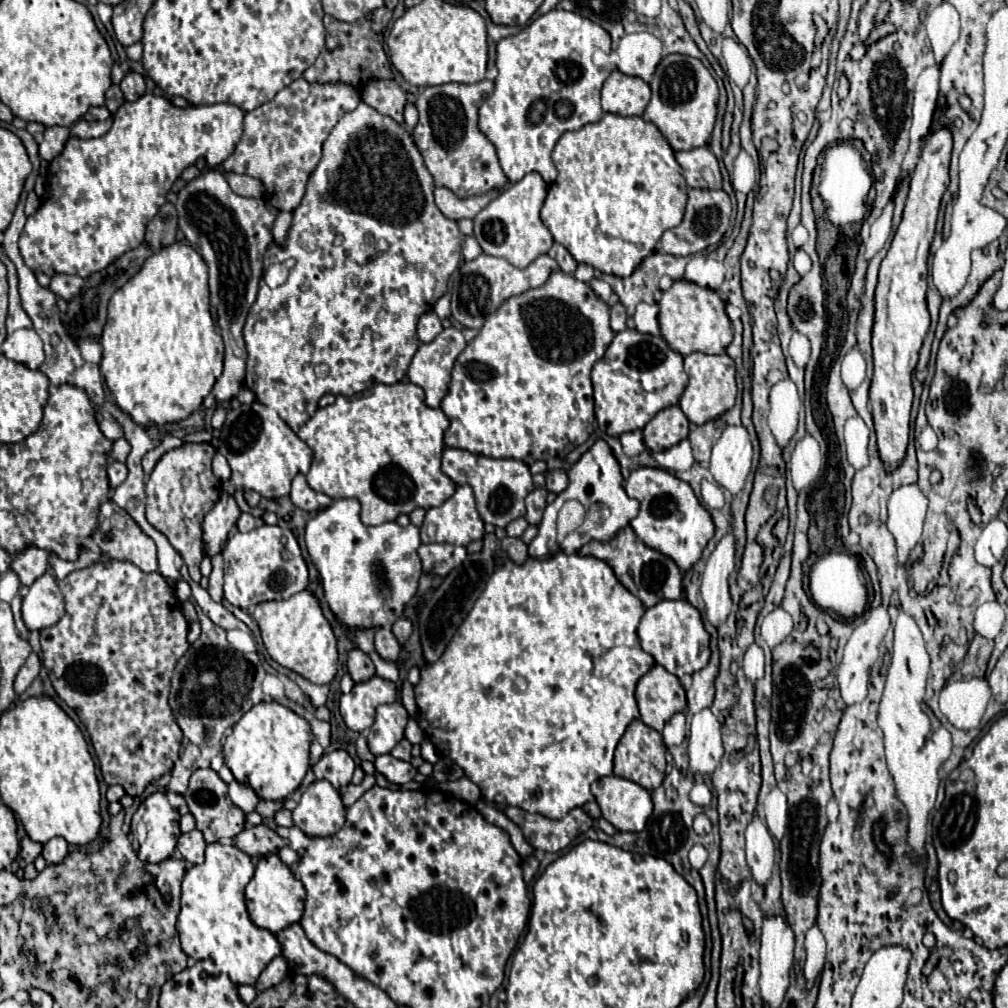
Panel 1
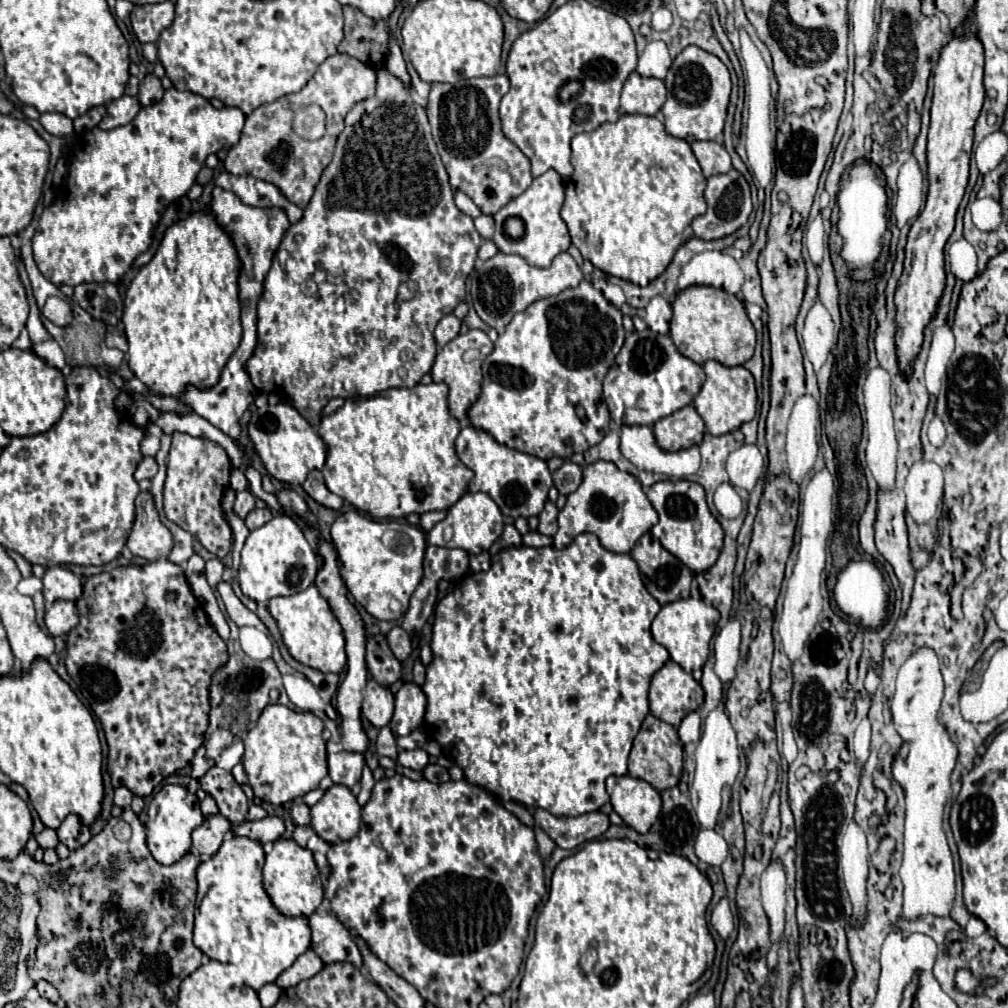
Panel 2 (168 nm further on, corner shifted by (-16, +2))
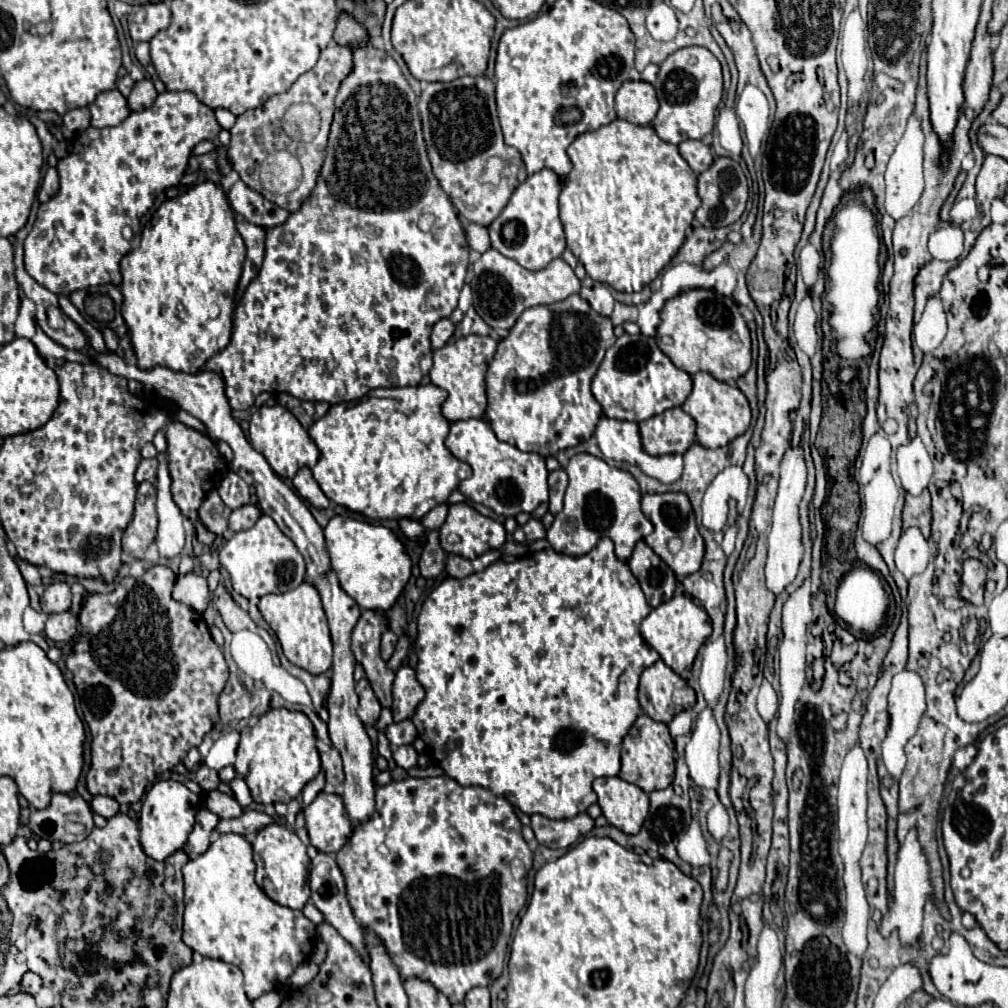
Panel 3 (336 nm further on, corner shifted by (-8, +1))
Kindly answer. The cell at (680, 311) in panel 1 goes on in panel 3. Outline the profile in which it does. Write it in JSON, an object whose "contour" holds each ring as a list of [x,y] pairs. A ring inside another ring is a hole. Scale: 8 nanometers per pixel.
{"contour":[[[690,289],[666,301],[660,311],[656,333],[660,351],[688,375],[706,371],[718,381],[734,385],[752,365],[752,341],[736,301],[716,295],[710,289]]]}

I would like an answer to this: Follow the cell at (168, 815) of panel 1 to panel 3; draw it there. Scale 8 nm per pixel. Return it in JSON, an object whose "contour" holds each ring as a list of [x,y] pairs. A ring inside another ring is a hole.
{"contour":[[[178,781],[154,783],[154,787],[146,793],[142,801],[142,811],[138,819],[140,821],[140,845],[144,853],[156,861],[164,861],[168,855],[182,849],[192,831],[194,815],[200,809],[200,805],[202,805],[200,797]]]}

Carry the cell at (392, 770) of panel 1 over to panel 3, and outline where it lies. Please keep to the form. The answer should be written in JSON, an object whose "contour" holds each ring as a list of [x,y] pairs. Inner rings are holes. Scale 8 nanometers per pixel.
{"contour":[[[402,745],[394,751],[394,761],[398,763],[398,767],[402,769],[410,769],[416,765],[416,759],[418,759],[418,753],[412,745]]]}

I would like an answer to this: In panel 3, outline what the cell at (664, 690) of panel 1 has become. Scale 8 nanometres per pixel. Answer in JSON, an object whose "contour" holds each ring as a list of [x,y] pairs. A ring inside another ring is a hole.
{"contour":[[[656,661],[640,675],[638,701],[648,717],[670,723],[674,715],[696,703],[696,693],[664,661]]]}

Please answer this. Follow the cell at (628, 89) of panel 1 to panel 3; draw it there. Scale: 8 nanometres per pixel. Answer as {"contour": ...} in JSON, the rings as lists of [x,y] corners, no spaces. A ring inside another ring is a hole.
{"contour":[[[626,81],[616,93],[616,115],[634,125],[650,125],[658,113],[656,91],[644,81]]]}

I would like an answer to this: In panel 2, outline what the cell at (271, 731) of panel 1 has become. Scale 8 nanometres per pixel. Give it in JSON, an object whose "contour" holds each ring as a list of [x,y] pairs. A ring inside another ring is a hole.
{"contour":[[[270,704],[268,708],[264,708],[256,726],[244,738],[246,752],[242,756],[242,764],[248,774],[250,786],[260,800],[280,806],[286,802],[294,802],[296,798],[300,798],[320,786],[320,780],[328,774],[328,770],[326,770],[326,742],[322,738],[322,730],[324,730],[322,720],[316,718],[312,712],[296,712],[282,704]]]}

